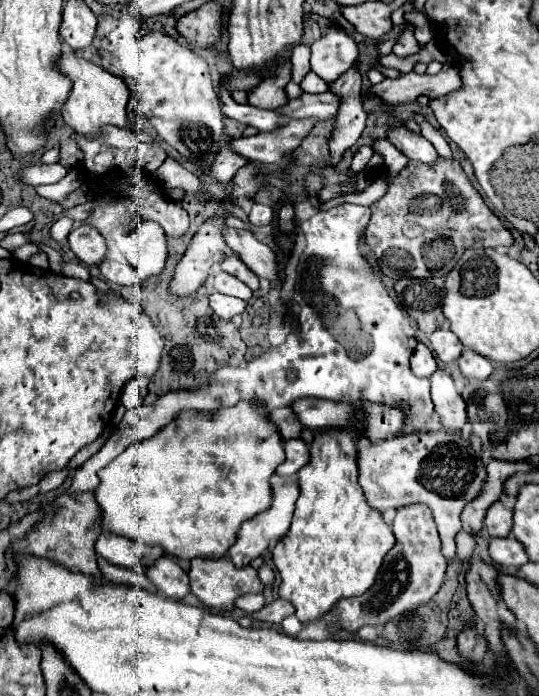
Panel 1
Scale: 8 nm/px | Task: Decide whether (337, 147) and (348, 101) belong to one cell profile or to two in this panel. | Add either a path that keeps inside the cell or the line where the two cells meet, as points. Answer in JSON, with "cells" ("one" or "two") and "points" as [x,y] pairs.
{"cells":"one","points":[[342,122]]}

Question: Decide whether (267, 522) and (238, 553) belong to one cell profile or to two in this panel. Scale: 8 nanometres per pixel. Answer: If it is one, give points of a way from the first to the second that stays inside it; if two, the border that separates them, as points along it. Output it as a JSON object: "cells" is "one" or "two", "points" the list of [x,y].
{"cells":"one","points":[[258,528]]}

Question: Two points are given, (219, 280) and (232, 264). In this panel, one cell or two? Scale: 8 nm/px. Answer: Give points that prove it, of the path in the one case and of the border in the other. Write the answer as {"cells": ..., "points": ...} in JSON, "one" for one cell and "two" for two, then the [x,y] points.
{"cells":"two","points":[[222,271],[236,276],[254,291]]}

